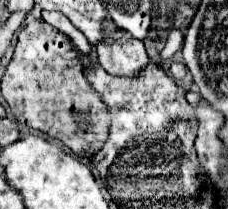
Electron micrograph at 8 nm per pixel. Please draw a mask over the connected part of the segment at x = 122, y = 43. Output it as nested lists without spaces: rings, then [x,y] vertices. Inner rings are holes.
[[[107,18],[103,20],[103,34],[105,36],[101,42],[95,44],[99,64],[109,72],[109,74],[119,74],[119,76],[135,76],[143,66],[147,66],[149,56],[145,52],[145,46],[141,40],[125,36],[127,30],[117,28],[117,24]]]

